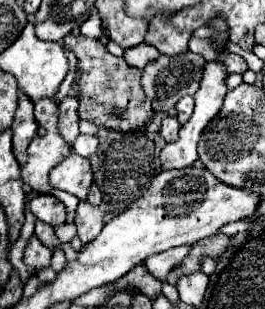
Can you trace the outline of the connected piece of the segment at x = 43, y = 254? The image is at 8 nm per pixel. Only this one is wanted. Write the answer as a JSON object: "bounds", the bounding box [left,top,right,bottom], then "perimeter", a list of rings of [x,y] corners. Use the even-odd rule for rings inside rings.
{"bounds":[24,234,52,274],"perimeter":[[[32,234],[28,240],[28,246],[26,246],[26,252],[24,252],[24,264],[28,266],[28,272],[30,274],[40,272],[42,268],[46,268],[50,264],[50,258],[52,258],[52,250],[46,248],[36,238],[36,234]]]}

